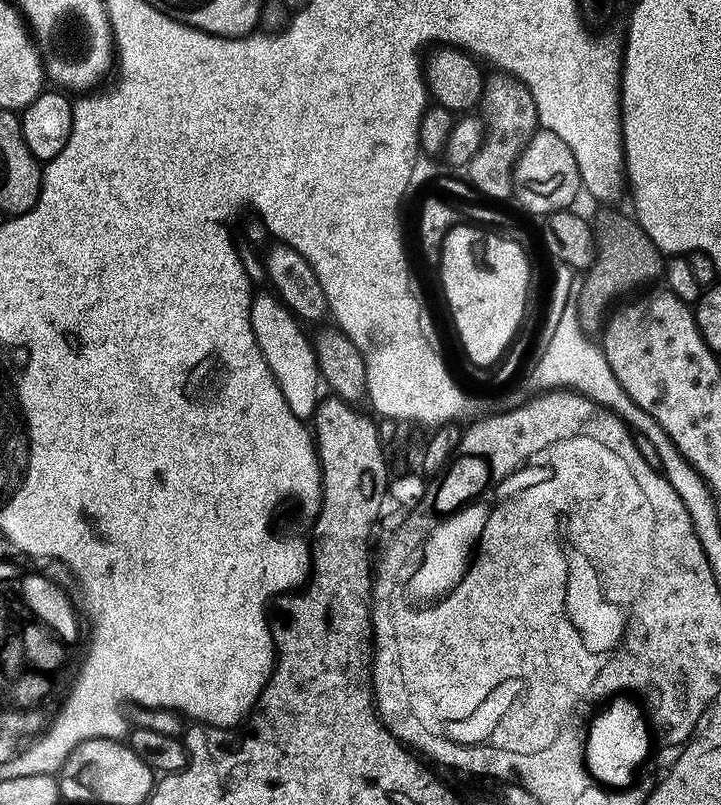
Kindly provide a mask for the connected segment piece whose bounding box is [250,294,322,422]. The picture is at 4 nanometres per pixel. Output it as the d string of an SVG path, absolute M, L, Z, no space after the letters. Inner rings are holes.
M257 295L250 310L250 326L254 330L258 350L262 350L262 358L266 358L266 366L270 366L270 374L274 374L278 382L278 390L282 390L282 398L286 398L286 406L290 406L290 410L299 420L311 421L322 399L322 381L316 361L316 349L310 336L300 329L301 321L292 309L275 295L267 295Z

